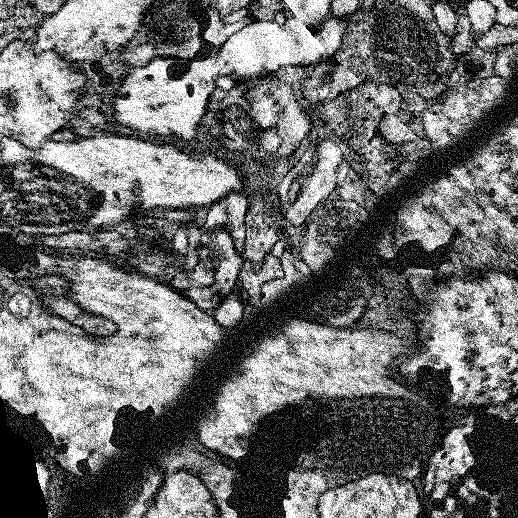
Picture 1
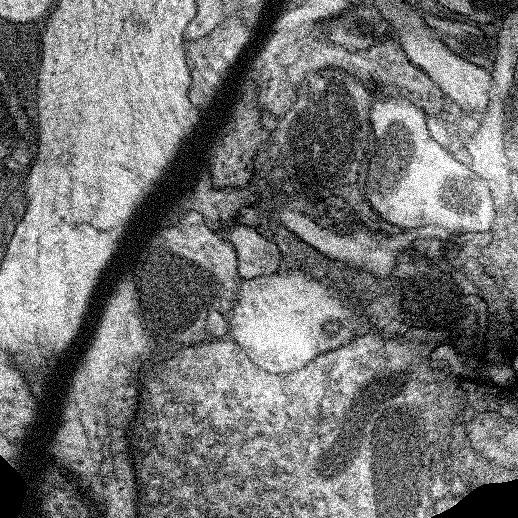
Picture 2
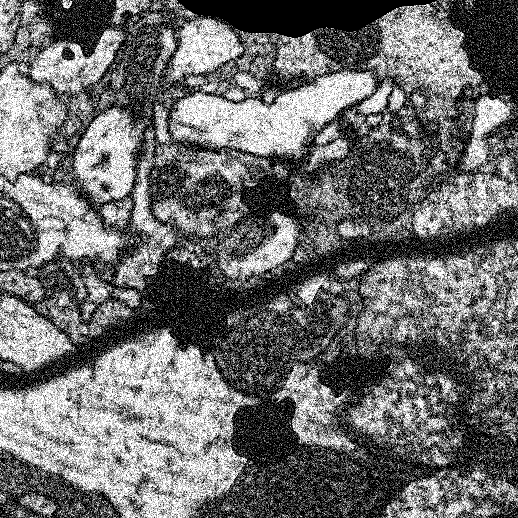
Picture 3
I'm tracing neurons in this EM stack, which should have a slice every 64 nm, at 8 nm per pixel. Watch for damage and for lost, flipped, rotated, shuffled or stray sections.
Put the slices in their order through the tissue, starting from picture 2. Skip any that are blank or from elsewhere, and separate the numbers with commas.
2, 3, 1

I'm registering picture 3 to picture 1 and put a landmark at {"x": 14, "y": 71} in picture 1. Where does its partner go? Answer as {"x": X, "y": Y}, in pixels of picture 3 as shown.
{"x": 13, "y": 90}

